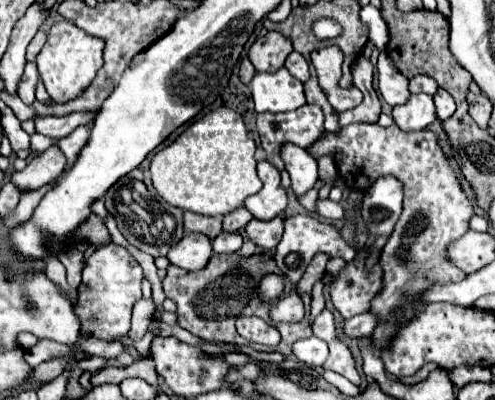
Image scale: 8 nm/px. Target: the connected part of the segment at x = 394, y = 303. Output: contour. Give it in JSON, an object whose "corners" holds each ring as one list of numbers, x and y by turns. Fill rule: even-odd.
{"corners":[[351,123,335,133,323,133,307,153,315,159,325,155,333,157,341,179,357,191,367,191,377,177,383,175,393,175,403,183,403,213,381,251,381,291,373,297,369,309,369,313,377,315,377,325,369,339,375,349,383,351,399,329,423,311,423,297,431,285,447,285,465,277,465,273,449,261,447,247,469,231,469,221,475,215,473,201,465,195,437,133,429,129,403,133,395,123,391,127]]}

